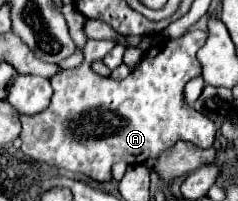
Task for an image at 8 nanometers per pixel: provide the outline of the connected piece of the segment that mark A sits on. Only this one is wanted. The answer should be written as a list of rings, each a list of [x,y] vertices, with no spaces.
[[[189,30],[181,38],[167,38],[159,46],[153,46],[147,50],[145,58],[137,68],[123,80],[103,78],[97,72],[93,72],[91,64],[97,60],[103,60],[105,52],[109,52],[115,46],[115,40],[87,40],[87,44],[81,48],[83,62],[75,70],[61,70],[51,78],[53,86],[53,98],[45,112],[27,116],[21,114],[21,150],[29,158],[37,162],[45,162],[57,168],[65,168],[71,172],[85,174],[93,180],[111,180],[111,166],[119,160],[125,160],[127,164],[143,164],[149,156],[157,156],[169,146],[173,146],[177,140],[189,140],[193,144],[199,144],[207,149],[213,146],[217,128],[215,123],[203,114],[199,114],[193,106],[185,102],[183,86],[187,80],[201,74],[201,66],[195,58],[197,50],[205,44],[207,32],[203,30]]]

